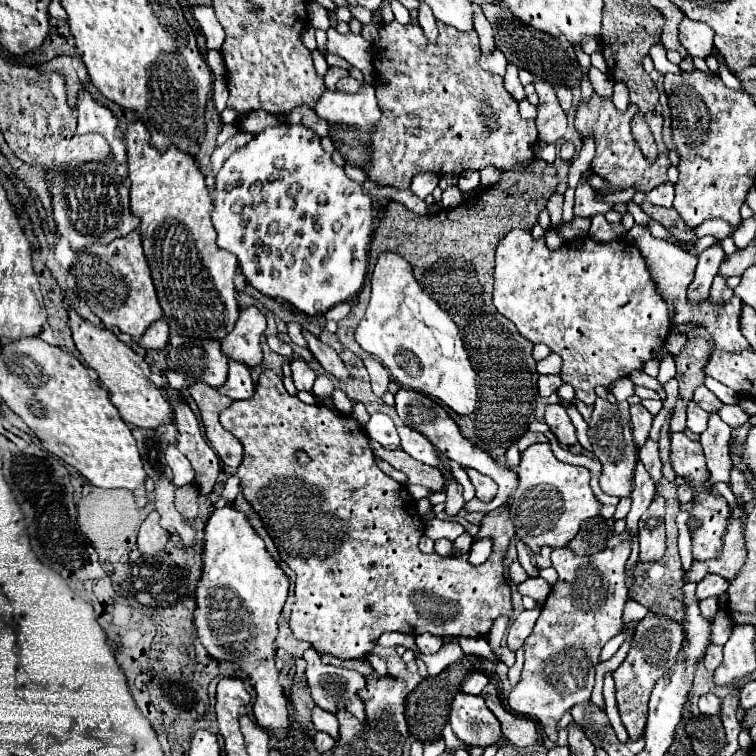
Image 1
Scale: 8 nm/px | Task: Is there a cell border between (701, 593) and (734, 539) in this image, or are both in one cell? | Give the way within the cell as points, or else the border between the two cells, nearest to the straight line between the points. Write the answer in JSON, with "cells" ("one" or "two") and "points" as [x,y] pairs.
{"cells":"two","points":[[697,582],[699,582],[700,577],[706,576],[707,574],[720,575],[720,577],[724,577],[724,579],[726,579],[726,581],[729,582]]}

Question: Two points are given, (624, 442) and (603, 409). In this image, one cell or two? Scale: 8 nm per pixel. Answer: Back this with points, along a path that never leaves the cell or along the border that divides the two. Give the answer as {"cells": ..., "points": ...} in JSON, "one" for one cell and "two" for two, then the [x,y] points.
{"cells":"one","points":[[623,442]]}

